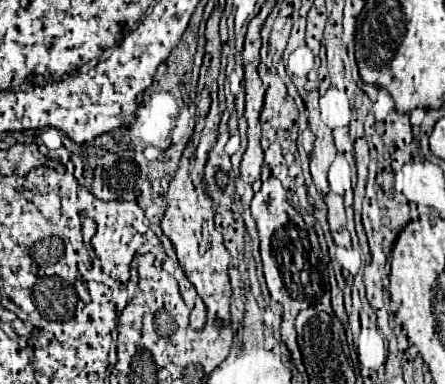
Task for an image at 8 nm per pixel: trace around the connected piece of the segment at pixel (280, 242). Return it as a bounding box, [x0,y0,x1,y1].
[252,177,334,351]

